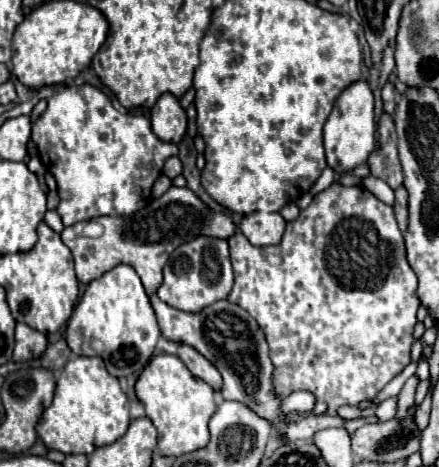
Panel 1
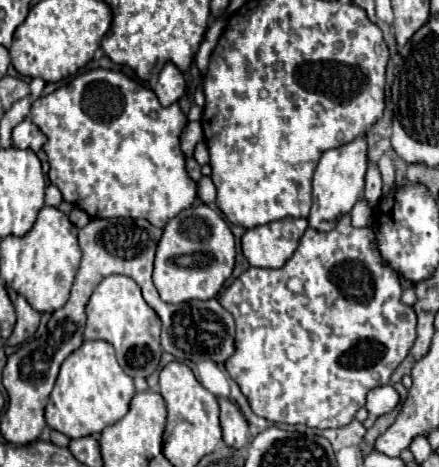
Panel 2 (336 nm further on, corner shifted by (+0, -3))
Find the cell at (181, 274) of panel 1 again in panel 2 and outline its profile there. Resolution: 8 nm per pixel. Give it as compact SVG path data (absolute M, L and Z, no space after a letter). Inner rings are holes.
M206 204L192 206L164 226L164 236L158 244L154 262L154 286L160 298L168 304L210 300L220 292L226 278L230 278L234 258L234 236L222 216Z

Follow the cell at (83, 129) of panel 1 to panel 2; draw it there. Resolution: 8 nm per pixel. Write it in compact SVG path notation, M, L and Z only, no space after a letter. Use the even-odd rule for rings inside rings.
M96 68L96 70L90 70L90 72L84 72L80 76L76 76L72 82L68 82L66 86L54 90L52 94L48 96L42 96L38 98L34 104L32 104L32 110L30 110L30 118L32 122L46 134L48 142L44 144L44 152L48 156L48 164L50 164L50 172L48 172L48 178L54 186L60 188L62 192L62 198L84 210L90 218L120 218L120 216L126 216L126 218L146 218L150 224L158 226L158 228L164 228L168 220L172 220L174 216L178 216L182 210L190 208L196 200L196 182L188 176L186 172L186 162L184 162L184 154L180 150L180 134L182 134L182 128L186 126L186 116L184 112L180 110L180 106L174 102L172 106L164 108L160 106L156 94L152 90L146 90L144 86L140 86L138 82L130 80L126 74L122 72L116 72L116 70L104 70L104 68Z

